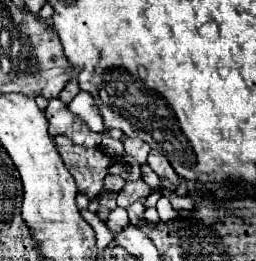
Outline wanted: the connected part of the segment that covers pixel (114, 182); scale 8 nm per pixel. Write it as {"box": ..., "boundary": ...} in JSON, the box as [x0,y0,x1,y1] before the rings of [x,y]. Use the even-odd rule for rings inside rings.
{"box":[105,174,125,192],"boundary":[[[107,174],[105,176],[105,190],[107,192],[119,192],[125,186],[125,180],[117,174]]]}

